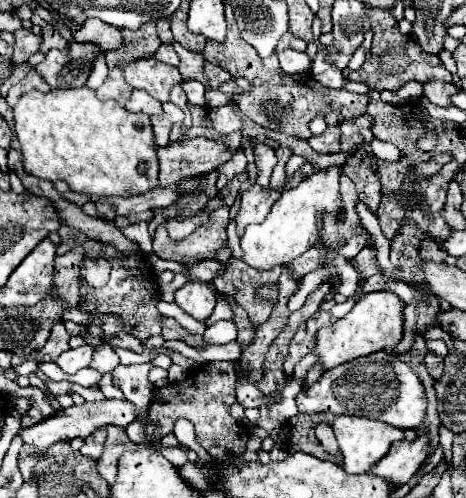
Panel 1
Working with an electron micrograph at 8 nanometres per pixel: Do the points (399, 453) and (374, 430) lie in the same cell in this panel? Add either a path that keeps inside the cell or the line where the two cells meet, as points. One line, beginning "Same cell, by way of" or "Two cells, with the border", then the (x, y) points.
Two cells, with the border (370, 472), (378, 462), (381, 462), (381, 459), (385, 458), (385, 455), (388, 455), (392, 444), (404, 438)

